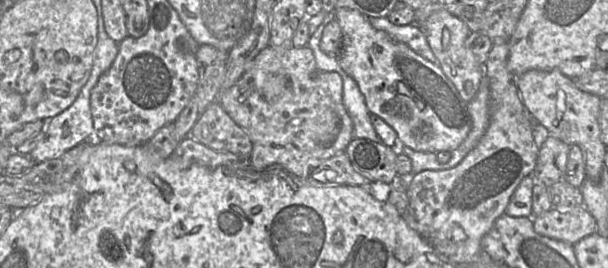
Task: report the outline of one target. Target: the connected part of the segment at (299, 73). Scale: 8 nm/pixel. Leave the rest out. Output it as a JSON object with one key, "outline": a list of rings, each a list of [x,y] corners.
{"outline":[[[269,44],[256,55],[246,71],[232,87],[221,91],[219,102],[231,118],[250,136],[253,148],[249,159],[251,167],[256,170],[262,170],[270,166],[279,166],[295,176],[307,178],[311,170],[320,165],[325,159],[345,151],[348,144],[354,138],[353,122],[343,104],[342,78],[337,72],[326,72],[318,69],[313,51],[308,45],[303,47],[295,47],[293,45],[290,47],[280,47]]]}

